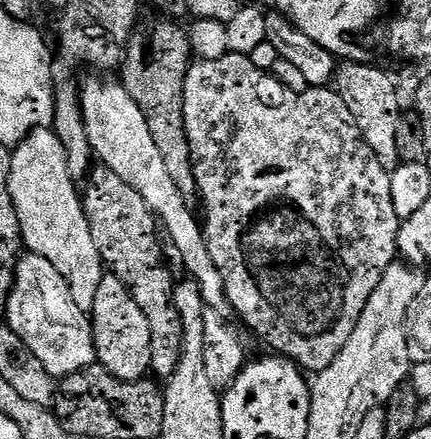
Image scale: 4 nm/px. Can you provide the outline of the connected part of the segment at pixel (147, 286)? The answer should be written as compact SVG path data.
M102 165L92 166L85 186L87 188L82 188L81 198L83 212L89 221L89 233L93 233L93 242L97 244L97 249L101 253L104 268L110 274L116 275L129 289L133 301L137 301L137 305L141 305L141 313L145 313L145 321L149 321L151 371L154 374L159 374L160 380L166 381L179 367L183 349L183 330L181 329L181 317L177 317L177 305L173 305L176 280L161 253L159 244L161 235L160 232L155 232L155 227L157 228L155 214L151 212L149 205L145 205L145 197L141 197L141 193L136 193L126 181L121 181L121 177L117 177L117 173L113 173L113 169Z

